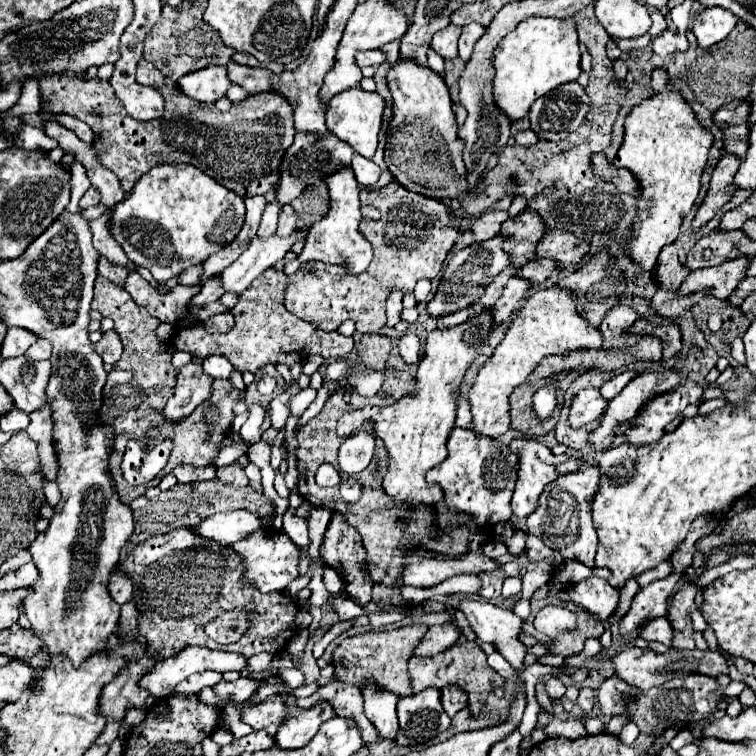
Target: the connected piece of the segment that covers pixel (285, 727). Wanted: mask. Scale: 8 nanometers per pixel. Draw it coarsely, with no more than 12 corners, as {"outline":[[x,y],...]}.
{"outline":[[328,702],[302,710],[274,736],[284,750],[302,748],[336,716]]}

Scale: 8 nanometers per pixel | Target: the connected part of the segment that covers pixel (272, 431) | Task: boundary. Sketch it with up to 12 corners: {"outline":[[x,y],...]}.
{"outline":[[286,390],[270,402],[272,426],[262,440],[274,446],[276,434],[284,428],[290,410],[288,402],[298,392]]}

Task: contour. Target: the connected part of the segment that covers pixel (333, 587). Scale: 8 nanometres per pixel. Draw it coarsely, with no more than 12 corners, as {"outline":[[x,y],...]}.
{"outline":[[324,568],[328,592],[342,592],[344,582],[334,568]]}

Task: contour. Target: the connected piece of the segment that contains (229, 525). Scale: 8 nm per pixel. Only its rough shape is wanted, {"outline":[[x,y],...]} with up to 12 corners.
{"outline":[[248,510],[214,514],[194,532],[220,546],[244,540],[266,522]]}

